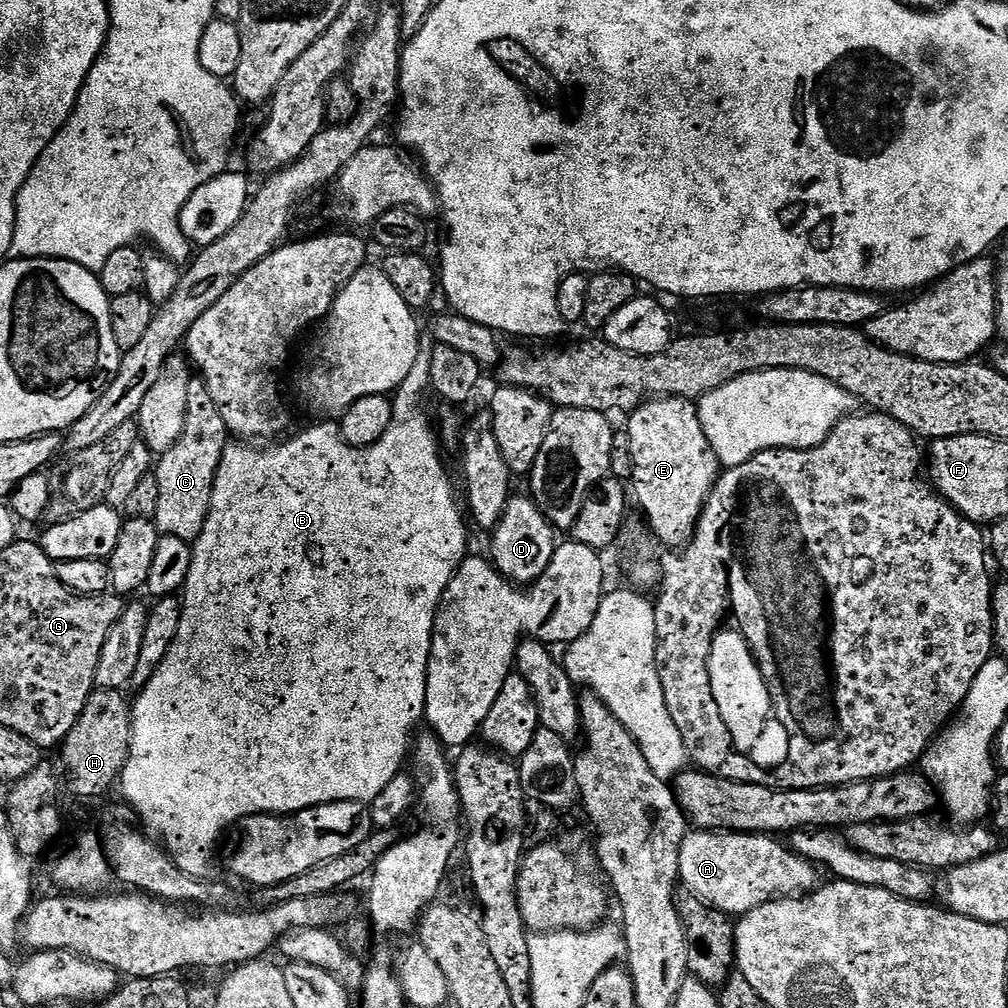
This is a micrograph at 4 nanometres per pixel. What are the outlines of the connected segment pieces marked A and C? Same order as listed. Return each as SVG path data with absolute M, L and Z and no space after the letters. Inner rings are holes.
M692 830L680 847L680 884L710 908L739 918L768 900L815 892L817 865L796 855L768 834L731 830Z
M193 378L186 390L186 426L182 430L182 438L170 446L155 461L154 474L158 478L158 510L155 514L156 528L165 536L182 538L194 542L202 534L206 526L206 518L210 514L212 505L212 491L214 490L214 478L218 466L224 457L224 451L228 449L230 433L214 398L210 398L210 390L202 378Z

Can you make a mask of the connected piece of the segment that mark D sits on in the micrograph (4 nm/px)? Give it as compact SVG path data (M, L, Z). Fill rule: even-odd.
M527 495L518 496L509 499L506 510L502 514L495 532L491 533L492 553L490 553L490 559L496 565L496 568L500 571L500 575L504 577L505 581L517 586L530 586L535 580L539 580L540 575L546 570L546 566L550 566L552 556L556 553L558 547L558 539L556 540L558 532L557 529L553 528L552 523L540 513L538 506L533 500Z

